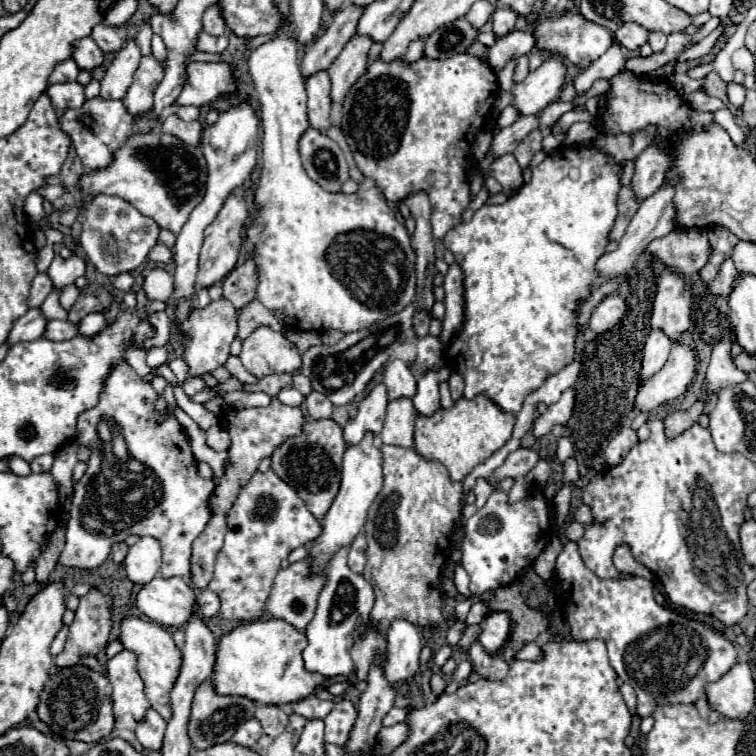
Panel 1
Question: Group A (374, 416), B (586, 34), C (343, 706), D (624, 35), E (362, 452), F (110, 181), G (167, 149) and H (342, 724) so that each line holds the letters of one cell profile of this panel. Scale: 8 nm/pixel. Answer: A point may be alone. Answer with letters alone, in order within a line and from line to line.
A
B
C H
D
E
F G

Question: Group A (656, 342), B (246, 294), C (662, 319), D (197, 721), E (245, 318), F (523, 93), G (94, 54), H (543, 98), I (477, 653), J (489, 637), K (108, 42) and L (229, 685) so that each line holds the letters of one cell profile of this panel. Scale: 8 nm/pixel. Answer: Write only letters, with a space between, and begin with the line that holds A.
A
B
C
D
E
F H
G
I
J
K
L

